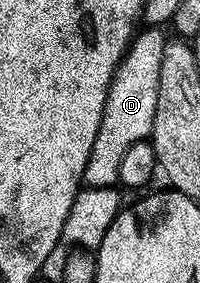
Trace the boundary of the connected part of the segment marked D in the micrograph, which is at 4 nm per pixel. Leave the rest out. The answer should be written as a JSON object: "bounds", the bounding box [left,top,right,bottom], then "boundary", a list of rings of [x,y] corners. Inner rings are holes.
{"bounds":[83,25,168,187],"boundary":[[[148,25],[137,32],[135,40],[118,66],[106,98],[100,129],[93,142],[92,153],[83,180],[89,187],[111,187],[118,181],[120,163],[126,151],[138,141],[147,140],[155,121],[159,96],[160,62],[168,42],[161,26]]]}

